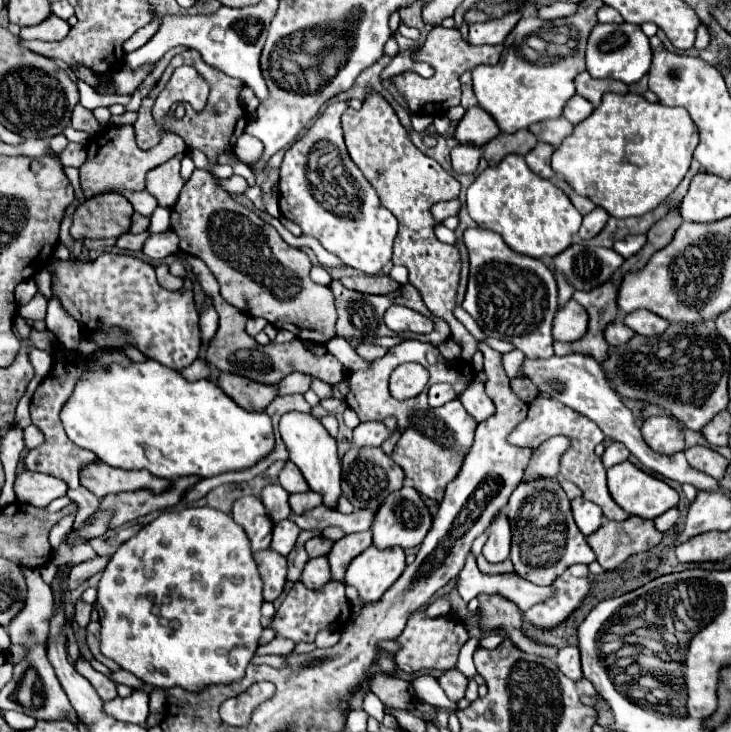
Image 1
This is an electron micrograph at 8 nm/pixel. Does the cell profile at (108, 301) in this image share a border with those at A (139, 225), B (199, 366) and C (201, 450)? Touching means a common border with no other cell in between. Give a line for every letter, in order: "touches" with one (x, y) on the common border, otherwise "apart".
A: apart
B: touches (189, 364)
C: touches (163, 364)

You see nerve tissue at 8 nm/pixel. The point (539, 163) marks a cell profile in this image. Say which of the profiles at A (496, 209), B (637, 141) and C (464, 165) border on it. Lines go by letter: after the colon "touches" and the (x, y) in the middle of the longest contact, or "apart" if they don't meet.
A: touches (535, 172)
B: touches (550, 161)
C: apart

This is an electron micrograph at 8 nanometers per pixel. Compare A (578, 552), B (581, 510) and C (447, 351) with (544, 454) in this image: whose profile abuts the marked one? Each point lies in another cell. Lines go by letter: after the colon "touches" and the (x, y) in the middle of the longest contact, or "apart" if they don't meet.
A: touches (540, 476)
B: apart
C: apart

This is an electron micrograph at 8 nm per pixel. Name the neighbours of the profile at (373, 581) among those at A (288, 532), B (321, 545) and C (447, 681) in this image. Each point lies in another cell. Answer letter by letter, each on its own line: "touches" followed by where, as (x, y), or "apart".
A: apart
B: apart
C: apart

